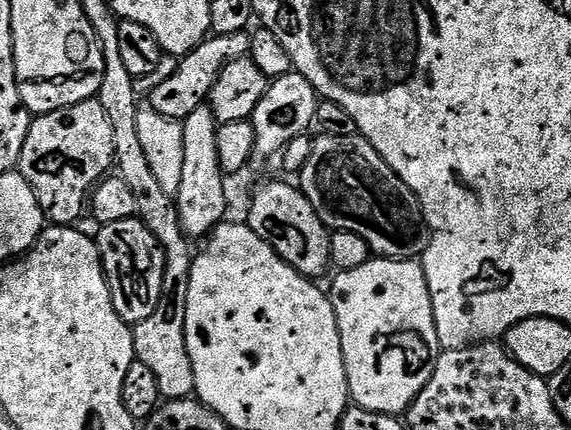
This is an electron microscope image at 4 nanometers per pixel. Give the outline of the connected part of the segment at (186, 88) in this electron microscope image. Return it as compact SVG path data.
M247 31L228 35L212 34L201 45L197 45L197 49L179 59L179 68L171 77L166 78L161 85L150 88L150 110L161 113L161 117L182 121L189 117L189 113L193 113L193 109L204 106L210 100L213 85L217 77L221 77L225 65L229 65L229 61L248 58L250 53L251 36Z

